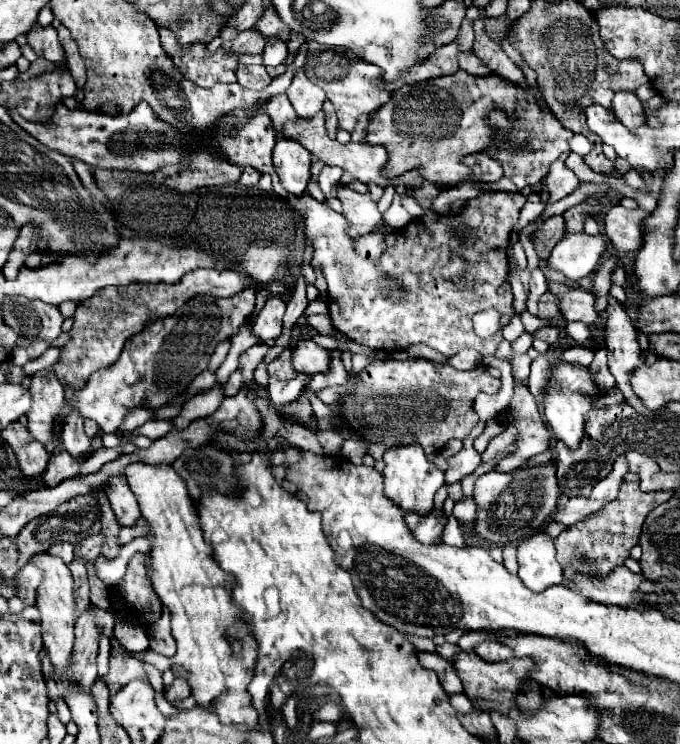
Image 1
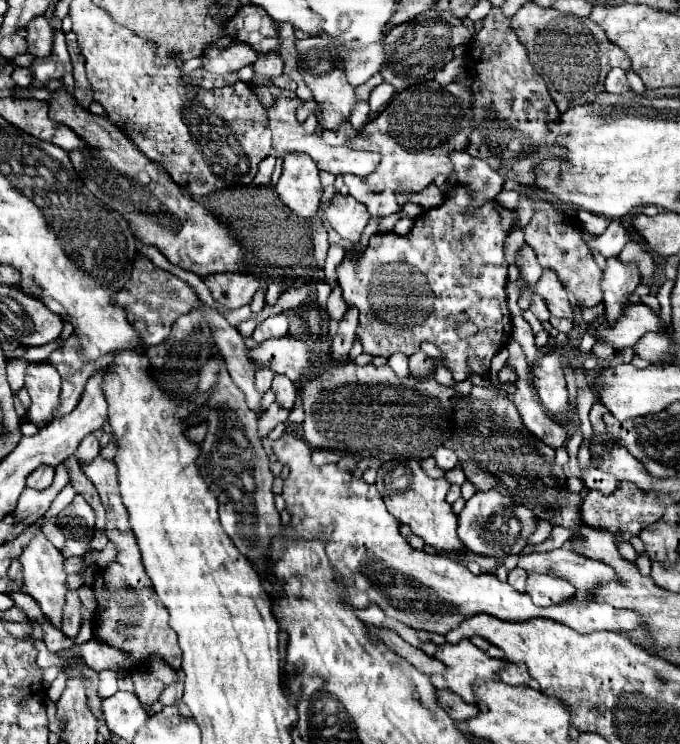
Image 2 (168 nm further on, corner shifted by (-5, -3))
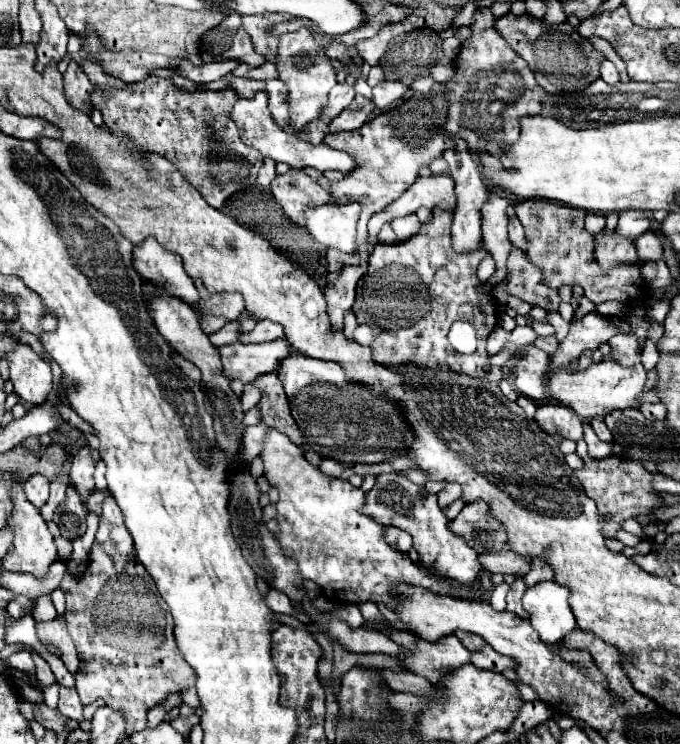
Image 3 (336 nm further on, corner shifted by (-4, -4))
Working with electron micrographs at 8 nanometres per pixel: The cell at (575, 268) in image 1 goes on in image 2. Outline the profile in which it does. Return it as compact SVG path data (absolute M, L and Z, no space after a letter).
M612 220L610 226L606 228L606 232L600 234L600 236L596 236L596 238L590 242L590 248L598 250L598 252L602 252L606 258L610 258L610 256L618 256L628 240L630 240L628 228L626 228L622 222Z

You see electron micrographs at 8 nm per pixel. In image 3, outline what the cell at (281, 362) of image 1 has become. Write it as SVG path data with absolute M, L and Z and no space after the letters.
M261 375L261 379L255 379L255 385L261 389L263 397L259 401L261 405L261 419L285 433L293 443L301 445L303 443L303 435L299 433L299 427L295 423L295 419L291 417L291 409L289 409L289 401L287 401L287 395L283 391L283 385L279 381L277 375Z

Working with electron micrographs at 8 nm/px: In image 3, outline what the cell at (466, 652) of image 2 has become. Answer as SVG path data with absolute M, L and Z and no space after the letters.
M387 631L387 635L411 651L411 657L403 659L405 665L411 667L413 673L429 679L433 685L445 683L449 673L471 661L471 651L455 635L437 643L429 643L407 631Z

